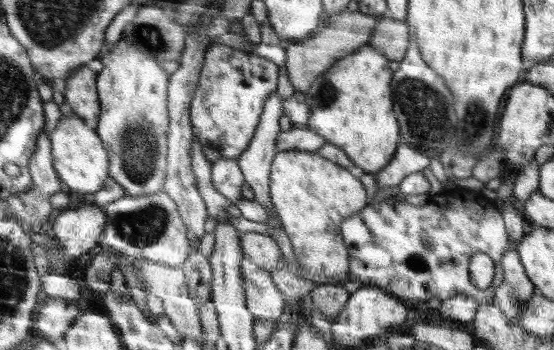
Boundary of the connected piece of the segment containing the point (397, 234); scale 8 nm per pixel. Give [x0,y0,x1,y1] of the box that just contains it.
[341,187,512,304]

